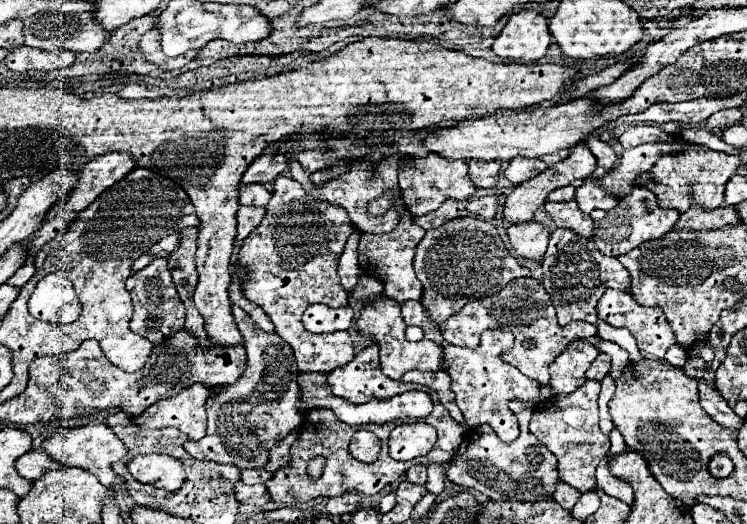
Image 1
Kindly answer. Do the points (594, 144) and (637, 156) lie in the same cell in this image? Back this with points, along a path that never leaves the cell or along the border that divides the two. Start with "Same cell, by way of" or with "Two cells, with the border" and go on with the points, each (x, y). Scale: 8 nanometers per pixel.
Two cells, with the border (596, 181), (599, 178), (604, 177), (604, 175), (607, 175), (610, 171), (612, 171), (612, 169), (614, 169), (614, 167), (618, 164), (619, 159)

